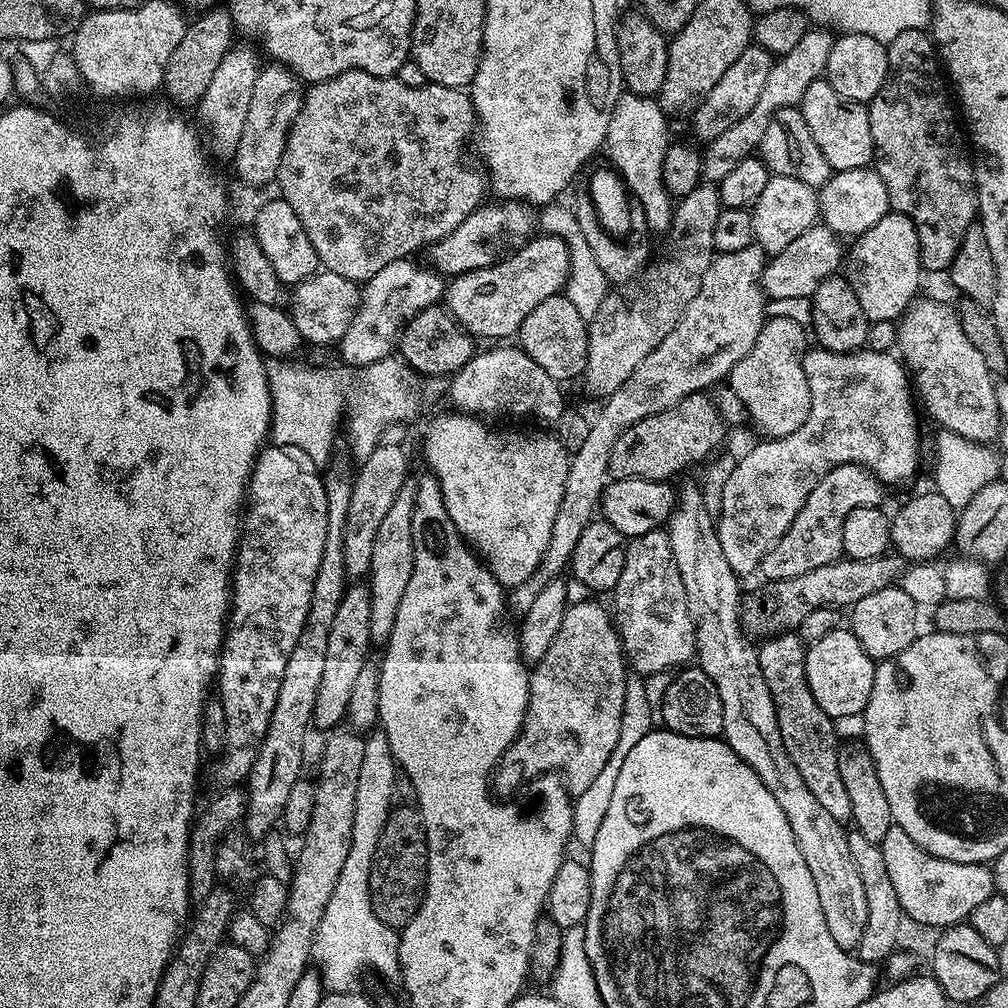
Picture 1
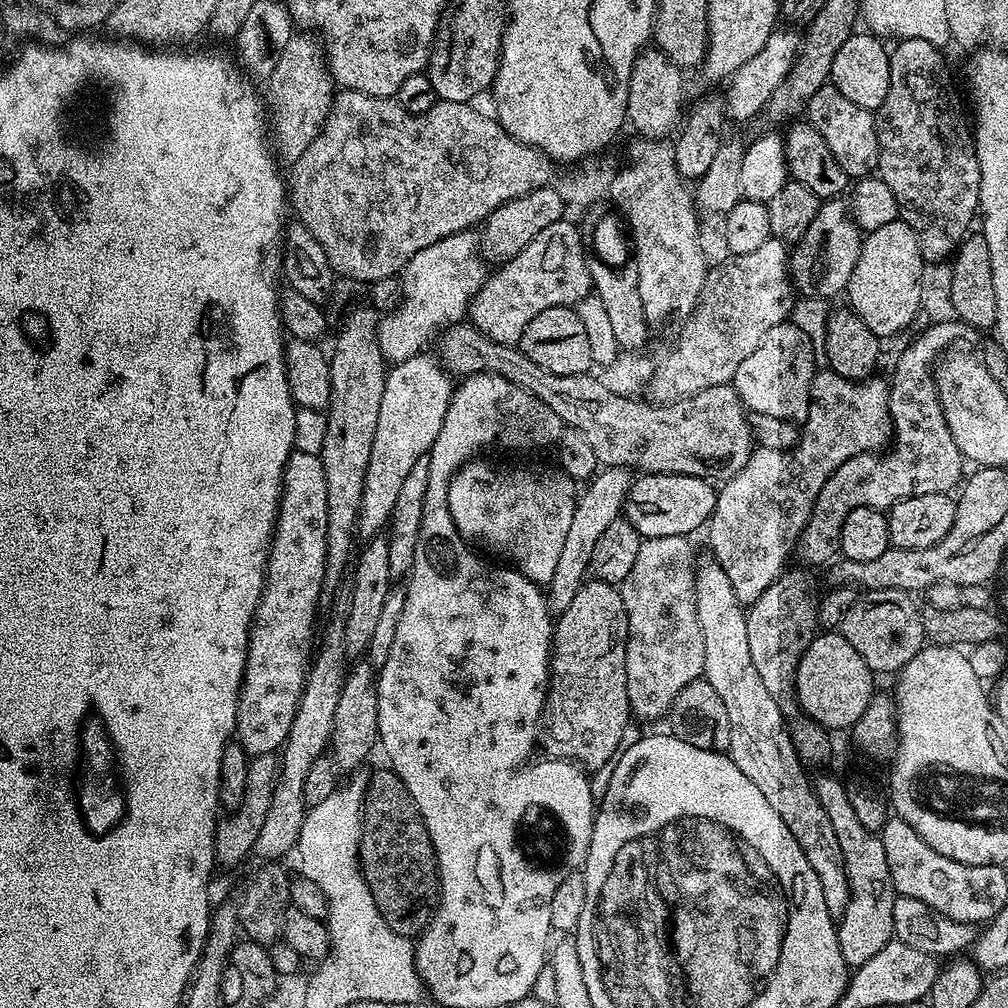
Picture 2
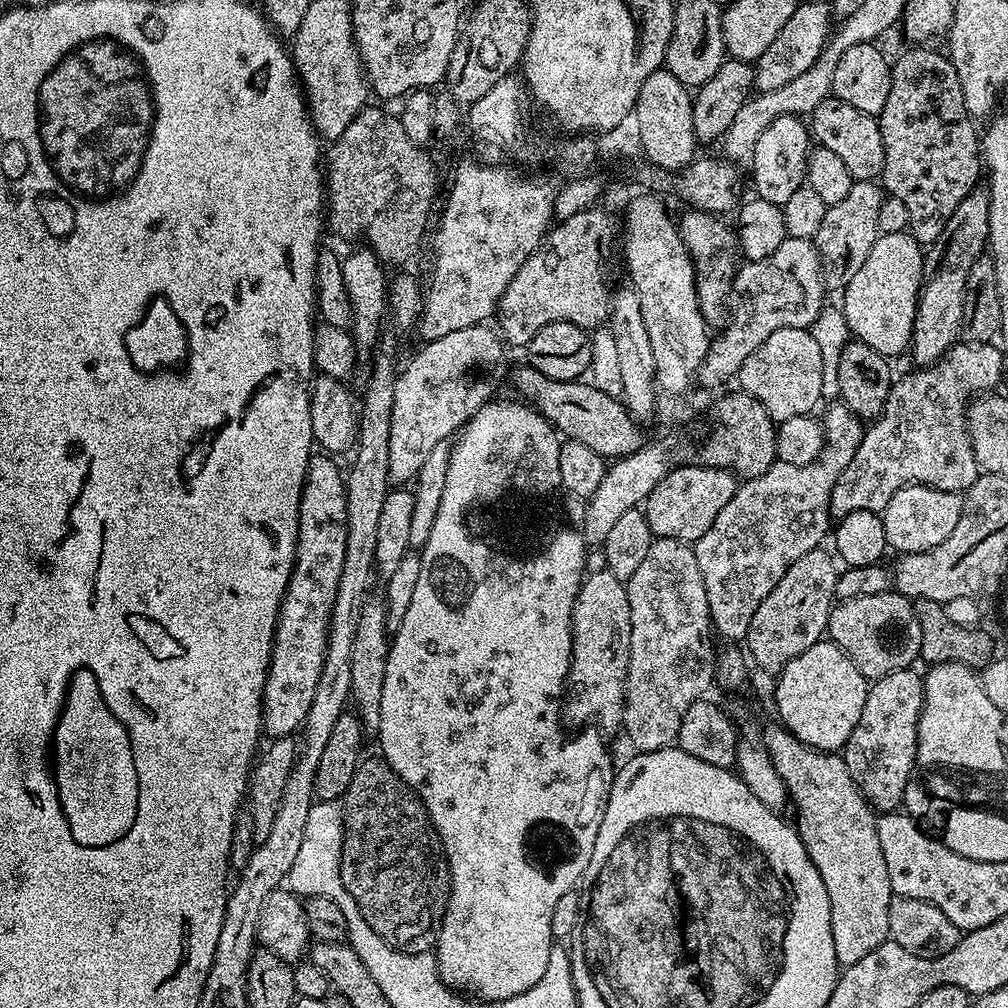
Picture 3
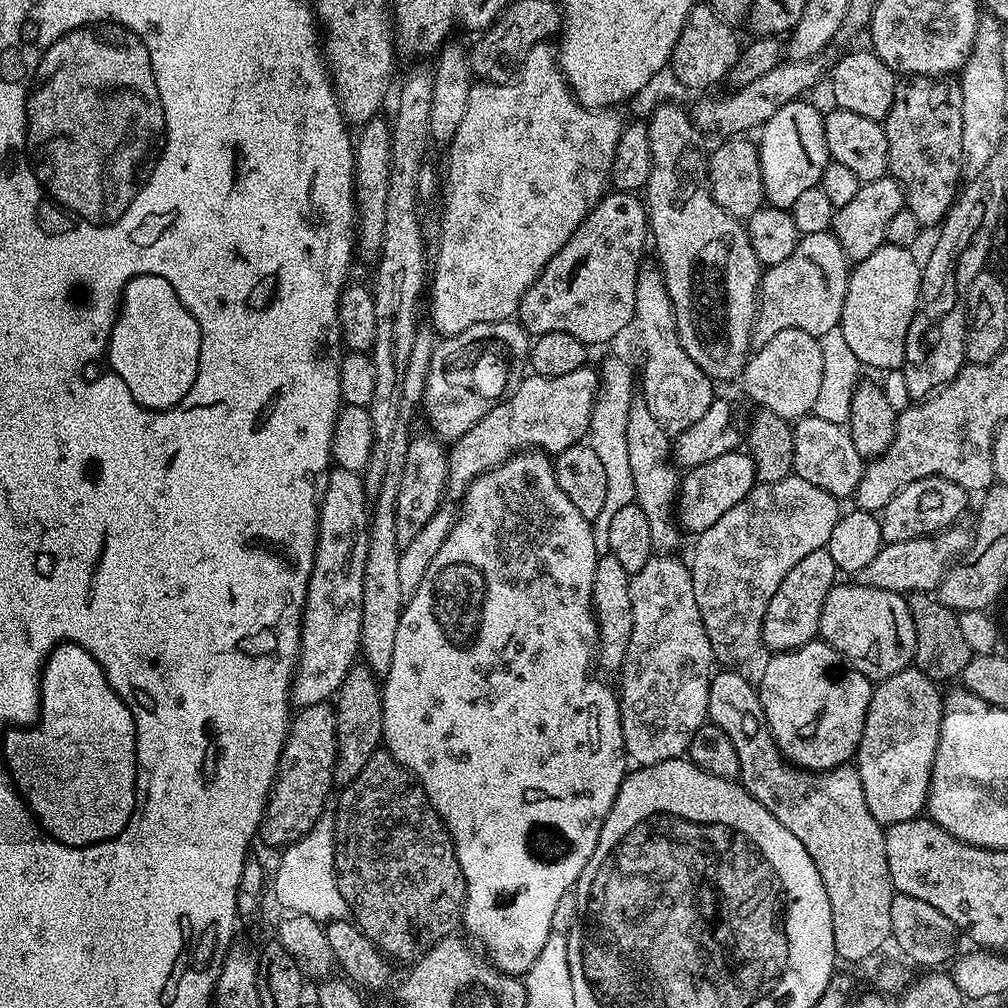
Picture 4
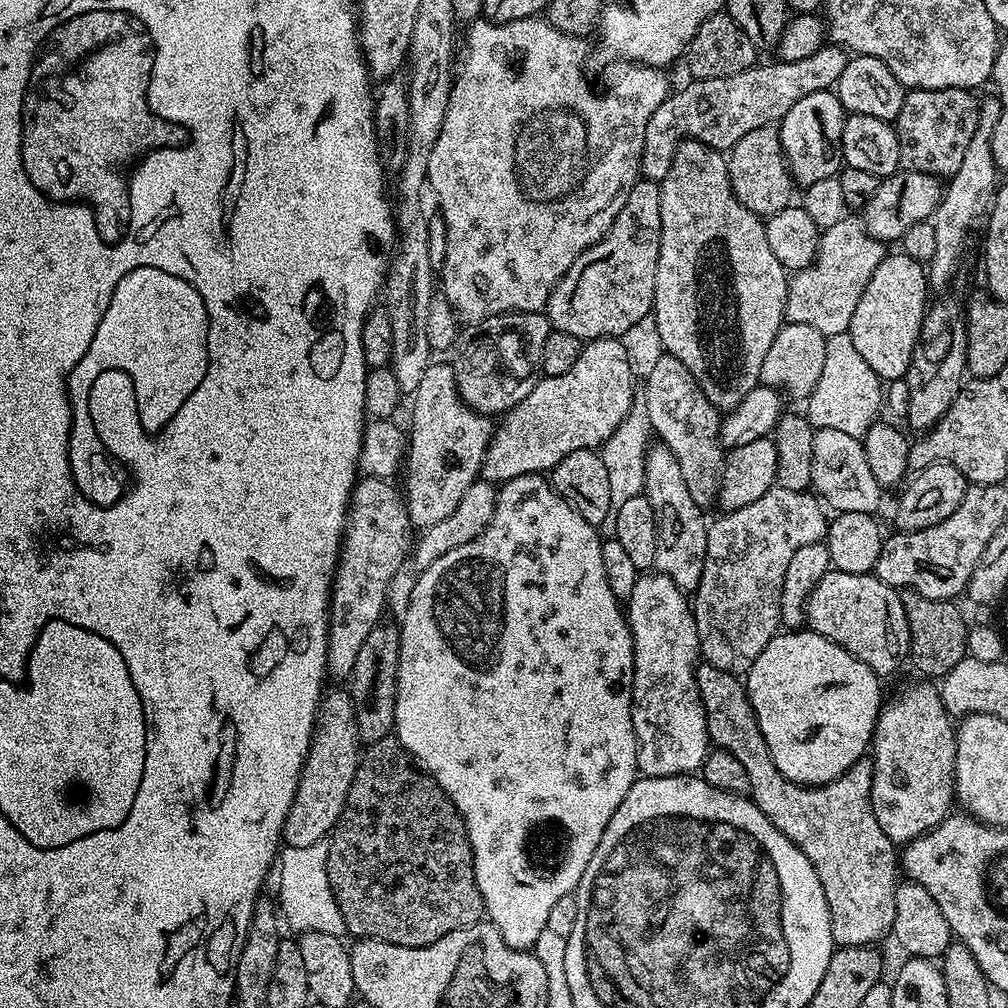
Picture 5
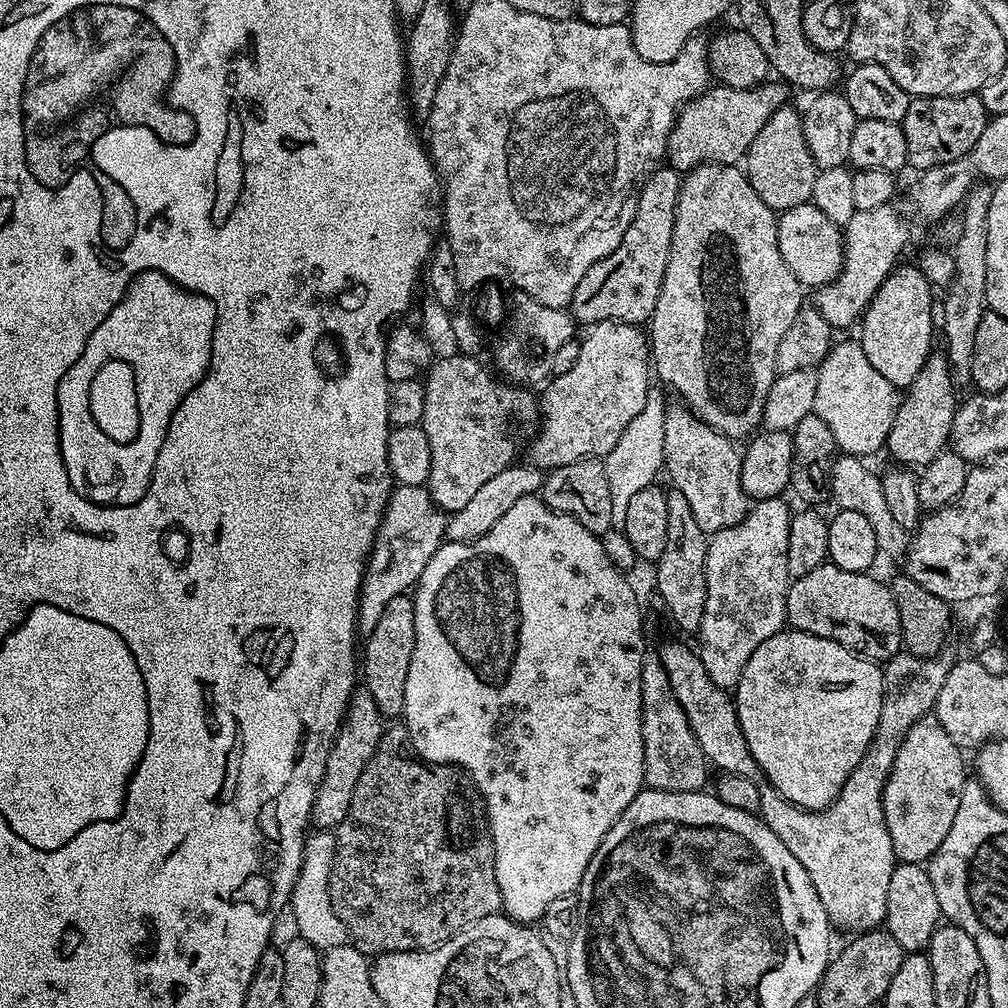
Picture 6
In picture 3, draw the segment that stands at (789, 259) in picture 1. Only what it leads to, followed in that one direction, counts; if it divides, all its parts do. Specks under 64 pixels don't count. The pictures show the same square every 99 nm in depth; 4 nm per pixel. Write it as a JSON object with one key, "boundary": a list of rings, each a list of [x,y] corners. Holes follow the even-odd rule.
{"boundary":[[[857,180],[852,183],[850,194],[846,194],[842,202],[828,206],[826,218],[822,218],[822,226],[818,226],[818,234],[814,238],[825,289],[842,290],[850,282],[850,278],[858,274],[862,262],[866,262],[866,254],[870,254],[870,246],[874,246],[876,237],[881,235],[878,214],[885,199],[879,183]]]}

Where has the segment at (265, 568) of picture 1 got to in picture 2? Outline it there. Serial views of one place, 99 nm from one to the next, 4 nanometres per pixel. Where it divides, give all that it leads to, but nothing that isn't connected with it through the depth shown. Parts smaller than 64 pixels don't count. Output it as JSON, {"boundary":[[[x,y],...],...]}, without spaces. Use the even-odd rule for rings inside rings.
{"boundary":[[[293,450],[288,456],[284,467],[284,491],[280,494],[280,513],[276,516],[276,528],[272,531],[272,548],[268,552],[268,571],[264,577],[264,593],[256,607],[256,613],[252,619],[252,629],[248,632],[248,653],[246,654],[246,666],[244,677],[240,683],[240,701],[238,702],[238,714],[236,715],[235,739],[240,739],[242,747],[248,751],[249,757],[261,756],[267,752],[275,753],[288,737],[290,722],[294,722],[296,704],[304,689],[304,678],[308,674],[308,665],[314,655],[314,636],[312,631],[316,628],[316,607],[320,604],[320,596],[324,592],[324,571],[326,570],[326,470],[322,470],[322,462],[317,454],[306,454]]]}

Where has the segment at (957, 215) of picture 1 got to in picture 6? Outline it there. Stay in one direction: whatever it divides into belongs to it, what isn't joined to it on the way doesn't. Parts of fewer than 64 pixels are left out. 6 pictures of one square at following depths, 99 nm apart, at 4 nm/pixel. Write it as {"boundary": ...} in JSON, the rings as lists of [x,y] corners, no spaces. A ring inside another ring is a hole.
{"boundary":[[[979,95],[970,96],[914,96],[906,110],[902,125],[906,134],[908,164],[916,170],[942,166],[962,158],[978,142],[986,130],[990,117]]]}

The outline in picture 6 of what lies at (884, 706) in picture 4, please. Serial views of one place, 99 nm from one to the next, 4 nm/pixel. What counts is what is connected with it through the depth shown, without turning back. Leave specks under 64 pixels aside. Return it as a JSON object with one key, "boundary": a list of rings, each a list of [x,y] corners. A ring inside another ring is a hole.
{"boundary":[[[934,714],[914,722],[902,746],[898,746],[898,758],[894,758],[894,766],[886,778],[882,810],[886,814],[886,830],[890,830],[890,842],[899,863],[924,864],[931,860],[938,846],[942,846],[946,834],[950,834],[950,826],[954,826],[954,814],[958,814],[958,806],[962,802],[964,784],[970,779],[969,773],[964,773],[964,756],[965,753],[956,745],[954,738],[942,730]]]}

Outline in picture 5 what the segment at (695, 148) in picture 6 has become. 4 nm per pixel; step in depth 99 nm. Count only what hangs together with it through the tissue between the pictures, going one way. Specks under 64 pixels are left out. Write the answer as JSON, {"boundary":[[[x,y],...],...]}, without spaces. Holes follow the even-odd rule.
{"boundary":[[[825,44],[814,54],[802,58],[797,62],[771,61],[772,64],[755,64],[739,74],[727,75],[726,78],[693,79],[688,85],[678,92],[673,91],[650,114],[650,122],[646,122],[646,138],[642,146],[642,158],[640,159],[640,175],[646,180],[657,182],[664,180],[670,170],[670,162],[676,153],[676,145],[683,139],[702,141],[716,151],[726,152],[738,142],[739,138],[752,130],[761,129],[762,126],[779,123],[786,111],[794,106],[798,99],[807,94],[829,91],[845,69],[846,62],[850,59],[849,53],[840,45]]]}

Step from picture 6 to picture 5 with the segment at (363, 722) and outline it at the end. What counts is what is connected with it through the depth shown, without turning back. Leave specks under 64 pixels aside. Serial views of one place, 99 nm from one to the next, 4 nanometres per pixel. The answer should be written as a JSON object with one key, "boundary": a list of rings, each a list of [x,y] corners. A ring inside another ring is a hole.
{"boundary":[[[325,691],[320,709],[316,711],[316,731],[312,737],[312,745],[308,747],[304,768],[300,772],[298,790],[286,814],[282,840],[287,847],[314,846],[314,842],[325,839],[336,827],[346,806],[346,798],[350,794],[361,755],[362,741],[358,734],[356,707],[351,691]]]}

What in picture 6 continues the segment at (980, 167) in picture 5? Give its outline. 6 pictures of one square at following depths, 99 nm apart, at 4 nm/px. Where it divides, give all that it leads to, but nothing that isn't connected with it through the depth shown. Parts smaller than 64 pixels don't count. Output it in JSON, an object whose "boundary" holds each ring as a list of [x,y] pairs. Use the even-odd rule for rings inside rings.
{"boundary":[[[981,182],[972,185],[968,197],[964,199],[964,229],[956,240],[954,255],[956,257],[956,273],[952,283],[947,285],[944,296],[944,345],[948,357],[948,365],[952,368],[952,378],[957,385],[972,384],[972,363],[974,362],[974,337],[978,330],[978,322],[982,322],[982,314],[986,311],[986,218],[990,214],[990,198],[993,185]]]}

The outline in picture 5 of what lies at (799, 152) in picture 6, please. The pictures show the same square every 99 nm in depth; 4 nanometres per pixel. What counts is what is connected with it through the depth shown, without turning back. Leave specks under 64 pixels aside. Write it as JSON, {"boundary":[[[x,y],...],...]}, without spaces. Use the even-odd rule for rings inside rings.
{"boundary":[[[773,125],[762,126],[739,138],[738,142],[726,152],[728,173],[732,195],[746,206],[755,216],[767,218],[778,214],[778,210],[789,207],[793,203],[792,188],[794,181],[792,171],[784,157],[780,145],[779,131]]]}

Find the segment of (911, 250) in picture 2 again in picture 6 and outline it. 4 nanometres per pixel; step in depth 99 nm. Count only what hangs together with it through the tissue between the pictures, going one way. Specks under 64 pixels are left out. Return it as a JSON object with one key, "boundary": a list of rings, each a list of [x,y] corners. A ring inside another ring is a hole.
{"boundary":[[[897,266],[882,282],[859,321],[858,343],[866,350],[870,366],[897,390],[908,389],[910,382],[918,378],[918,370],[922,370],[928,353],[933,351],[932,292],[933,285],[920,273],[919,267]]]}

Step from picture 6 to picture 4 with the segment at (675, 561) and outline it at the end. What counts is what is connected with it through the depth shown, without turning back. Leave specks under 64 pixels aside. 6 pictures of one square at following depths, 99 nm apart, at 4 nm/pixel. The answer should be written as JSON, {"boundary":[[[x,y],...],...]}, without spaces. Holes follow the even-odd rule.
{"boundary":[[[635,397],[626,422],[626,446],[629,451],[630,472],[634,478],[635,503],[646,516],[653,549],[660,554],[677,551],[682,530],[675,519],[675,502],[679,496],[681,475],[671,459],[671,435],[646,406],[643,397]]]}

